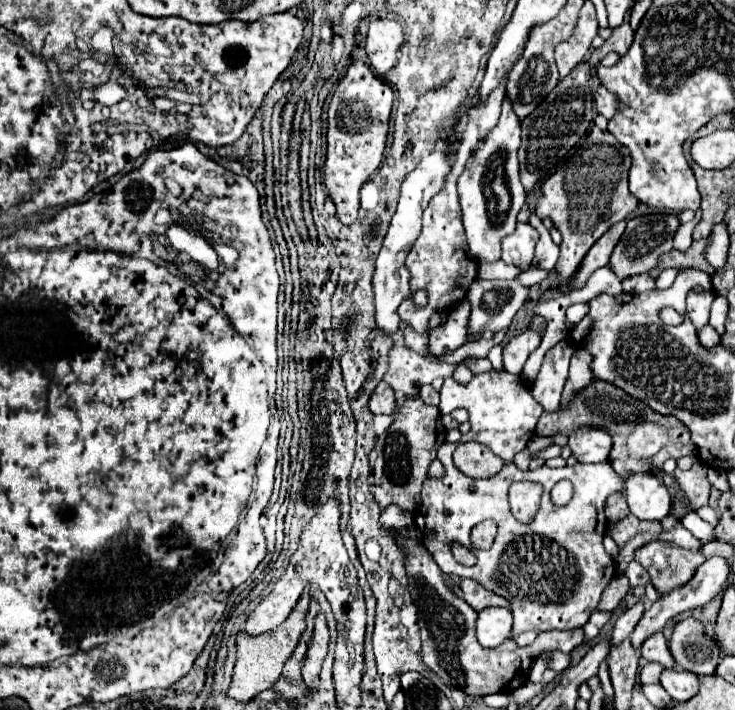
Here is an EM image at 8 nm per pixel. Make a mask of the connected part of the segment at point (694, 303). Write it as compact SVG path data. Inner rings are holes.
M690 292L688 294L688 318L692 320L696 330L702 330L708 326L710 320L710 304L712 304L712 294L710 292Z

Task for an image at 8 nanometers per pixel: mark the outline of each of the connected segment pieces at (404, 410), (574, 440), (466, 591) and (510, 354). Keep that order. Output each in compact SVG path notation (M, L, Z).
M408 398L404 406L394 414L390 428L376 440L374 448L374 500L384 510L390 504L402 510L414 512L422 498L420 486L428 476L430 462L436 458L440 444L446 438L446 430L440 422L438 406L424 404L420 398Z
M582 426L570 434L568 446L578 462L606 462L610 454L610 434L594 426Z
M462 578L462 580L460 580L460 592L462 592L462 598L464 598L476 612L480 612L480 610L484 610L484 608L488 608L488 606L506 606L506 608L510 606L510 604L506 602L506 598L502 598L502 596L498 596L498 594L486 590L480 582L476 582L476 580L472 580L472 578Z
M530 328L526 332L522 332L520 336L512 338L504 348L504 368L506 368L506 372L520 376L526 358L540 346L540 342L542 342L542 336L534 330L530 330Z

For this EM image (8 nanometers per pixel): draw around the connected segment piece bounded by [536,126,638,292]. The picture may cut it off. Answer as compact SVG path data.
M592 128L586 142L570 156L570 160L558 168L540 188L542 196L536 202L536 214L540 218L550 216L554 226L562 234L560 258L556 270L560 274L558 286L568 292L568 282L592 244L616 222L626 220L628 214L638 206L638 198L628 190L630 150L622 146L608 130Z

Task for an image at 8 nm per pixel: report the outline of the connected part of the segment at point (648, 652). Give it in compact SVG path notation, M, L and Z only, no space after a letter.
M654 634L650 636L644 644L642 644L642 660L646 662L657 662L662 664L664 668L674 668L674 658L670 654L668 642L662 634Z

